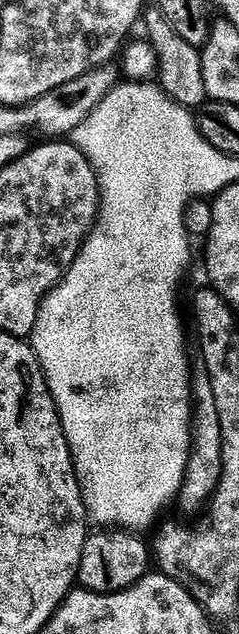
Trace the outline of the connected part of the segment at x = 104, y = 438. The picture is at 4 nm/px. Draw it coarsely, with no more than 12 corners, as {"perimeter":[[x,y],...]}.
{"perimeter":[[150,81],[74,130],[98,222],[32,346],[91,520],[183,490],[197,118]]}

